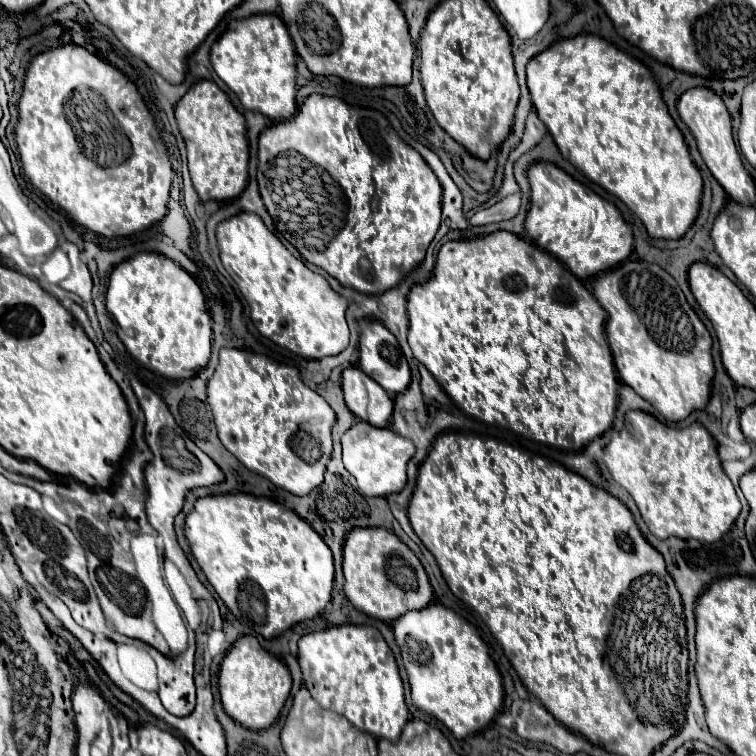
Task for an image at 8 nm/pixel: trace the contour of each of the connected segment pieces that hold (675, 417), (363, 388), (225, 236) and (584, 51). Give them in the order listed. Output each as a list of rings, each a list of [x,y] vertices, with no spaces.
[[[627,260],[615,270],[597,276],[593,282],[593,294],[607,312],[605,332],[621,380],[671,422],[685,420],[693,410],[705,410],[711,396],[711,380],[715,376],[711,358],[713,340],[705,324],[685,300],[675,278],[657,264]]]
[[[349,366],[341,376],[345,404],[361,420],[373,426],[389,426],[393,412],[393,398],[359,366]]]
[[[239,212],[223,220],[217,226],[217,242],[221,262],[249,302],[251,322],[265,338],[313,360],[335,356],[349,346],[349,328],[345,322],[347,300],[331,290],[321,274],[309,270],[295,258],[281,240],[267,230],[259,216]]]
[[[579,34],[551,44],[527,64],[527,86],[537,116],[551,132],[559,152],[589,180],[603,186],[635,212],[653,238],[681,238],[695,222],[701,204],[703,178],[695,168],[681,130],[667,112],[651,70],[607,40]]]

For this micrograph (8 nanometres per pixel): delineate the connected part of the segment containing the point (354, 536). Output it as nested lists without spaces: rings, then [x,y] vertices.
[[[353,528],[343,544],[343,574],[345,594],[351,604],[383,622],[393,622],[409,610],[429,606],[433,588],[419,558],[385,528]]]

